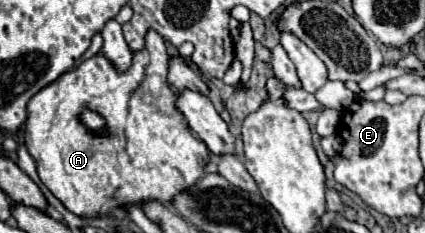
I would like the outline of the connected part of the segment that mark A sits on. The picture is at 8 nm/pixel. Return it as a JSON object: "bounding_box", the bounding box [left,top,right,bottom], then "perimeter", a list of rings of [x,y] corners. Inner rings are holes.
{"bounding_box":[24,31,210,215],"perimeter":[[[148,31],[146,47],[134,53],[130,71],[116,73],[108,59],[94,55],[28,101],[28,119],[24,125],[28,153],[36,161],[42,183],[74,215],[114,215],[114,209],[126,215],[124,207],[144,205],[148,201],[172,205],[176,195],[192,189],[206,175],[204,169],[210,163],[210,151],[206,143],[192,133],[188,123],[184,123],[184,115],[180,115],[176,107],[176,93],[168,83],[168,67],[170,55],[164,39],[156,31]],[[86,107],[104,115],[110,137],[96,137],[86,131],[78,121],[78,113]]]}

